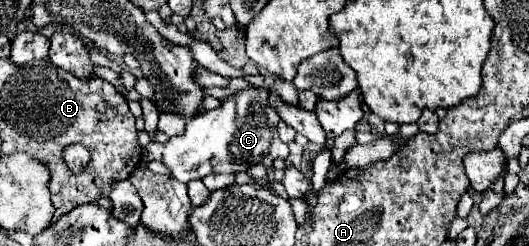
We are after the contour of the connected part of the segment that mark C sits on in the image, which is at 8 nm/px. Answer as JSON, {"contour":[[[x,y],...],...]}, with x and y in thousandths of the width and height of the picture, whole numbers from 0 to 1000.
{"contour":[[[480,350],[431,390],[416,439],[359,480],[344,553],[321,561],[314,585],[284,577],[272,602],[272,642],[306,659],[325,724],[348,748],[405,699],[454,699],[484,667],[514,675],[518,642],[544,642],[544,593],[522,537],[526,488],[529,472],[507,423],[507,366]]]}

